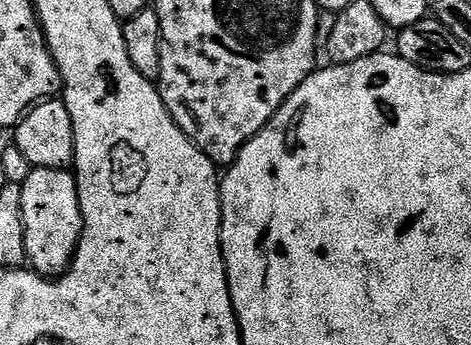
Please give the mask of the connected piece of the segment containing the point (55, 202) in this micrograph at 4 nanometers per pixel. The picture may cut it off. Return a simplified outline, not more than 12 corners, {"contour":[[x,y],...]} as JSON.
{"contour":[[33,168],[20,187],[28,264],[56,279],[83,231],[76,176]]}

